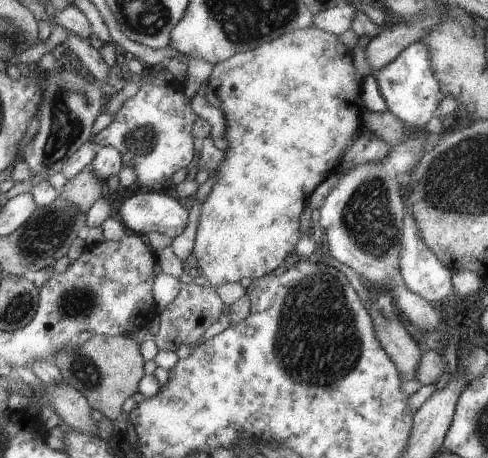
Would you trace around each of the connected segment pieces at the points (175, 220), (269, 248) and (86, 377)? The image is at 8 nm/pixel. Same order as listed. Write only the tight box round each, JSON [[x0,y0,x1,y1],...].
[[121,190,189,239],[192,27,366,288],[53,335,143,422]]

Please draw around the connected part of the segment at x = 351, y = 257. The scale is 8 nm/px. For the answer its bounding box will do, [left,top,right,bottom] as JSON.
[318,161,445,332]

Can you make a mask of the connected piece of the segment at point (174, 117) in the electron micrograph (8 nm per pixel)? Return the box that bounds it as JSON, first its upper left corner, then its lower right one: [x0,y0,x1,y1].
[94,84,199,188]

